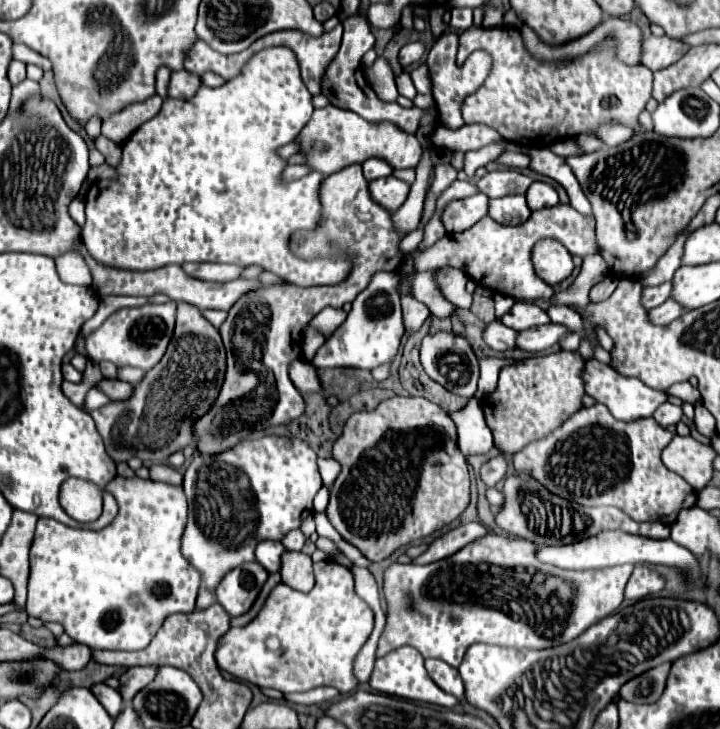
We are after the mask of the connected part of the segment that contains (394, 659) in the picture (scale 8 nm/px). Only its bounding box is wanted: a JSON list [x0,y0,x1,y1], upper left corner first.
[369,646,457,708]

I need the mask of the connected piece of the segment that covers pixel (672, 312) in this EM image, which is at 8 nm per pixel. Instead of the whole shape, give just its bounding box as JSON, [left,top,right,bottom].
[647,300,683,326]

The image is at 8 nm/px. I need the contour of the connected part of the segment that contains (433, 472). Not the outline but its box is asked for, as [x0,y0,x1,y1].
[325,396,469,562]

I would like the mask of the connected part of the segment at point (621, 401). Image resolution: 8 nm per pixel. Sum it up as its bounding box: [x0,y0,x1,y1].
[583,358,667,420]

